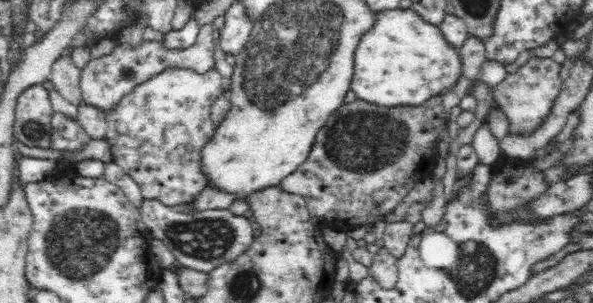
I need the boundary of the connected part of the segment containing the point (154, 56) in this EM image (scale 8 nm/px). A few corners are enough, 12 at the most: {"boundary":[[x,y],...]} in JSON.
{"boundary":[[212,26],[191,48],[117,43],[81,68],[83,101],[114,108],[168,67],[214,69]]}

